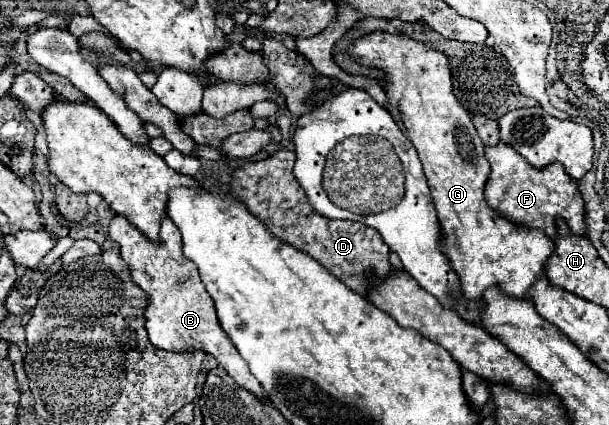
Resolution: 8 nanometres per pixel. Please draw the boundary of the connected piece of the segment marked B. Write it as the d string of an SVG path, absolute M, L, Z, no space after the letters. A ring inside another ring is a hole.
M116 215L108 225L108 237L120 245L122 259L132 269L134 281L140 283L150 297L150 305L146 309L146 331L152 345L164 351L200 349L204 353L210 353L240 387L256 393L262 399L262 385L256 381L256 377L252 377L248 363L236 353L236 347L232 347L232 341L228 341L228 335L220 329L214 301L204 289L196 265L182 253L182 237L176 225L164 215L160 227L160 243L154 243L124 217Z

